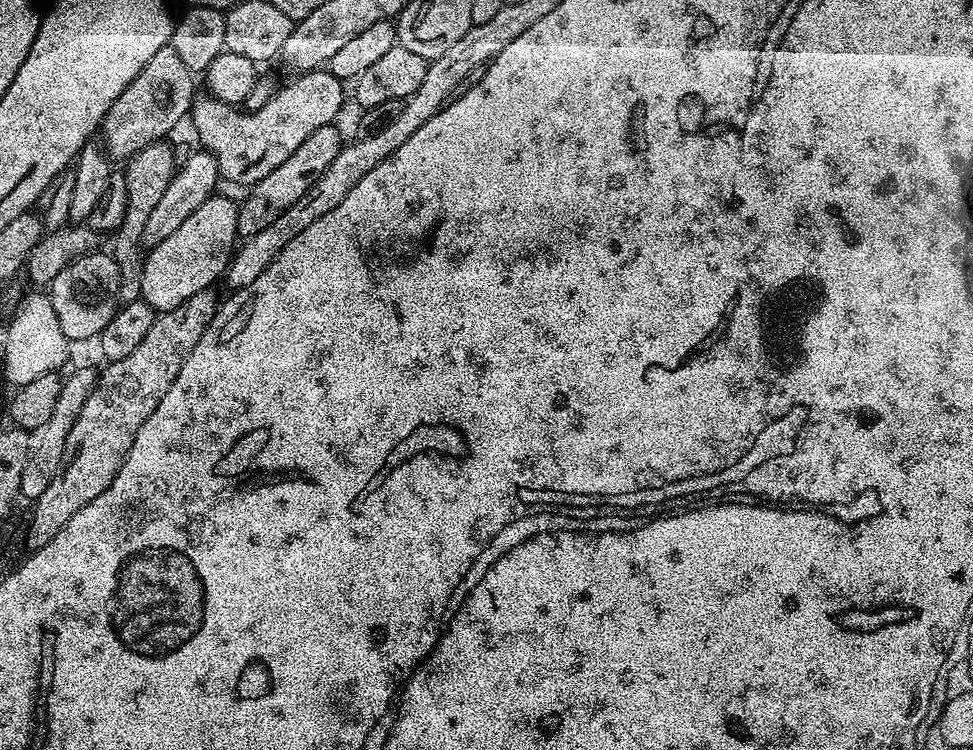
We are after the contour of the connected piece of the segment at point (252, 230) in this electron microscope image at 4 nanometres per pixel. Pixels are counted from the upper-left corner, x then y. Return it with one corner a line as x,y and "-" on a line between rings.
330,123
322,126
322,130
314,130
314,134
310,134
310,138
306,138
306,142
302,142
302,146
298,146
298,150
294,150
294,154
290,154
290,158
286,158
282,166
278,166
278,170
270,170
266,178
251,185
249,192
252,193
245,198
244,204
242,200
236,213
236,230
241,237
247,238
258,234
258,230
266,230
266,226
270,226
270,222
274,222
278,214
290,210
290,206
294,206
298,198
306,195
310,186
314,186
314,182
318,182
318,178
322,178
326,170
330,170
330,162
338,158
340,149
346,143
345,137
340,137
336,127
335,123

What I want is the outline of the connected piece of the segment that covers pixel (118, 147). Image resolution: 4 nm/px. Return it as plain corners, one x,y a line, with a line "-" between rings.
169,46
158,50
158,54
154,54
154,58
150,58
150,62
146,62
144,69
134,78
134,82
130,82
130,86
126,86
126,90
122,90
122,94
110,106
107,114
104,115
102,147
105,153
113,161
127,162
132,159
134,154
138,154
138,150
168,138
168,135
183,120
185,123
186,117
191,113
194,97
197,95
197,93
195,94
196,84
192,80
195,80
194,73
183,64
182,58
178,58
178,54
174,54
172,47

